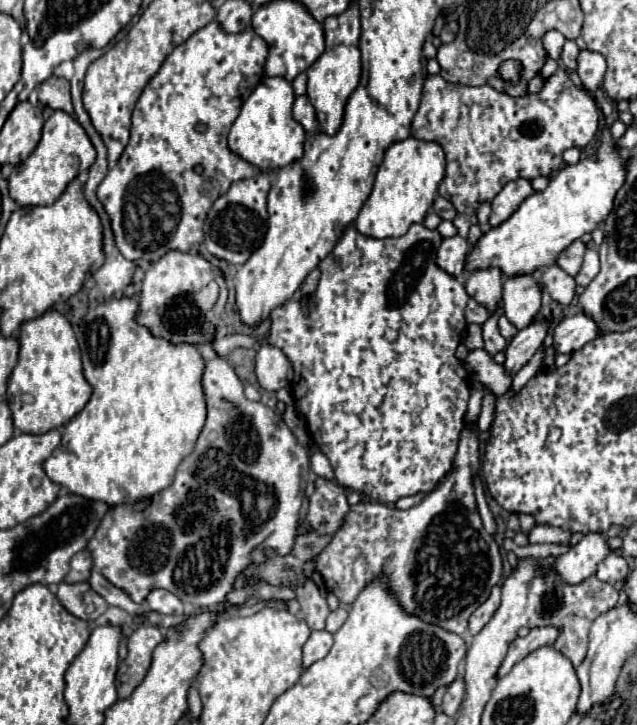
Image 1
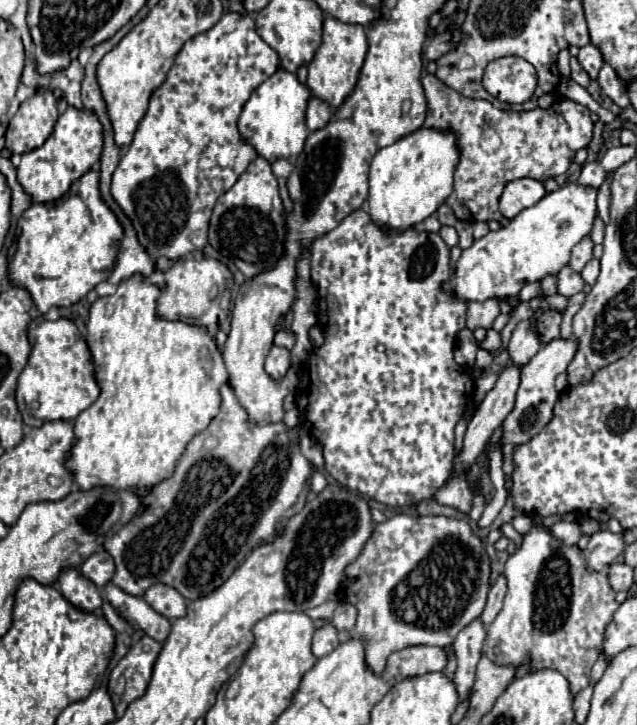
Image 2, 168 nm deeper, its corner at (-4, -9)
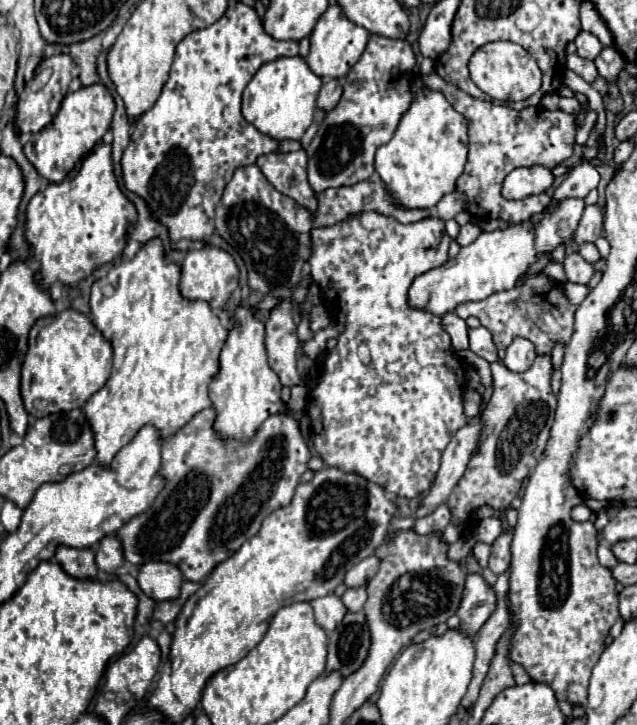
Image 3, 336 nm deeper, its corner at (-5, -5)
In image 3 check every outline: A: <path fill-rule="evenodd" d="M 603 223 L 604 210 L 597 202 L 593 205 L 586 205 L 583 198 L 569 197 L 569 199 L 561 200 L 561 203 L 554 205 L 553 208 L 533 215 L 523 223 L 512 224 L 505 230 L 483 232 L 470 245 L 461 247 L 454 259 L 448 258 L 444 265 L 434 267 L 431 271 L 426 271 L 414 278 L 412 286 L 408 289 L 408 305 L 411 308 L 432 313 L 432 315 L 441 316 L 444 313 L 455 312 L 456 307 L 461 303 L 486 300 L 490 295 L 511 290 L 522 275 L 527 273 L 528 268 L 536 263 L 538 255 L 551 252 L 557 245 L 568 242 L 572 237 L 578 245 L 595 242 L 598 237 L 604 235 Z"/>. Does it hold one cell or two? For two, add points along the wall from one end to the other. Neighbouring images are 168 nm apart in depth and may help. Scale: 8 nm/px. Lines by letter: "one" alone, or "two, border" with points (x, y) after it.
A: two, border (586, 205), (579, 217), (573, 236)

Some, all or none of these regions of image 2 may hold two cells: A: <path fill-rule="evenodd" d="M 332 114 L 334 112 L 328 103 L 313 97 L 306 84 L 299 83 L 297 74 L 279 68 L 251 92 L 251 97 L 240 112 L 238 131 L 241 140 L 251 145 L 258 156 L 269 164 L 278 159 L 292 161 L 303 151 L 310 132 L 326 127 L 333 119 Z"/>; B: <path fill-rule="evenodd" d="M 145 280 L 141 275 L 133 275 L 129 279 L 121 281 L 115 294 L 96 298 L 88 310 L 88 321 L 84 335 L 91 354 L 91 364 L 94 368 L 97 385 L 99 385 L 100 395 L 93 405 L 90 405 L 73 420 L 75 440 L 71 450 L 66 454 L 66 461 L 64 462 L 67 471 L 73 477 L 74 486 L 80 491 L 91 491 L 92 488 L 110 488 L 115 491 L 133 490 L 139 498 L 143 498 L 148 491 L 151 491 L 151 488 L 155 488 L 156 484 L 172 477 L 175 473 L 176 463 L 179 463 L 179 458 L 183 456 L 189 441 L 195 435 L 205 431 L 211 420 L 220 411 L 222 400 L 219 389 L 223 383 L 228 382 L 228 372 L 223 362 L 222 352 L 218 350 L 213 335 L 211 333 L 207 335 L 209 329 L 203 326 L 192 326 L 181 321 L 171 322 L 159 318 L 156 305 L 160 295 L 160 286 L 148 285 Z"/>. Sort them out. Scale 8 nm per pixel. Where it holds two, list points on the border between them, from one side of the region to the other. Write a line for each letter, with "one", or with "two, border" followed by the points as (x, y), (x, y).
A: two, border (311, 95), (304, 112), (304, 121), (310, 131)
B: one

